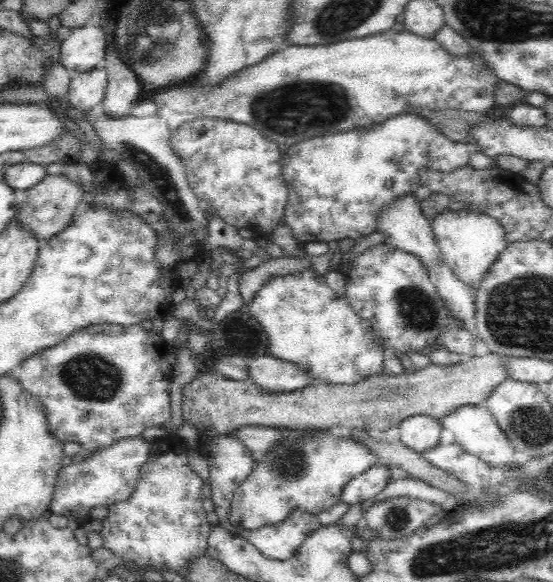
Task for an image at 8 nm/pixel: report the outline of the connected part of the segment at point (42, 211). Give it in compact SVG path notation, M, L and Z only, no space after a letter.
M47 175L40 183L26 190L26 199L18 206L22 227L32 232L36 238L47 241L70 226L74 213L82 204L82 186L73 176Z

